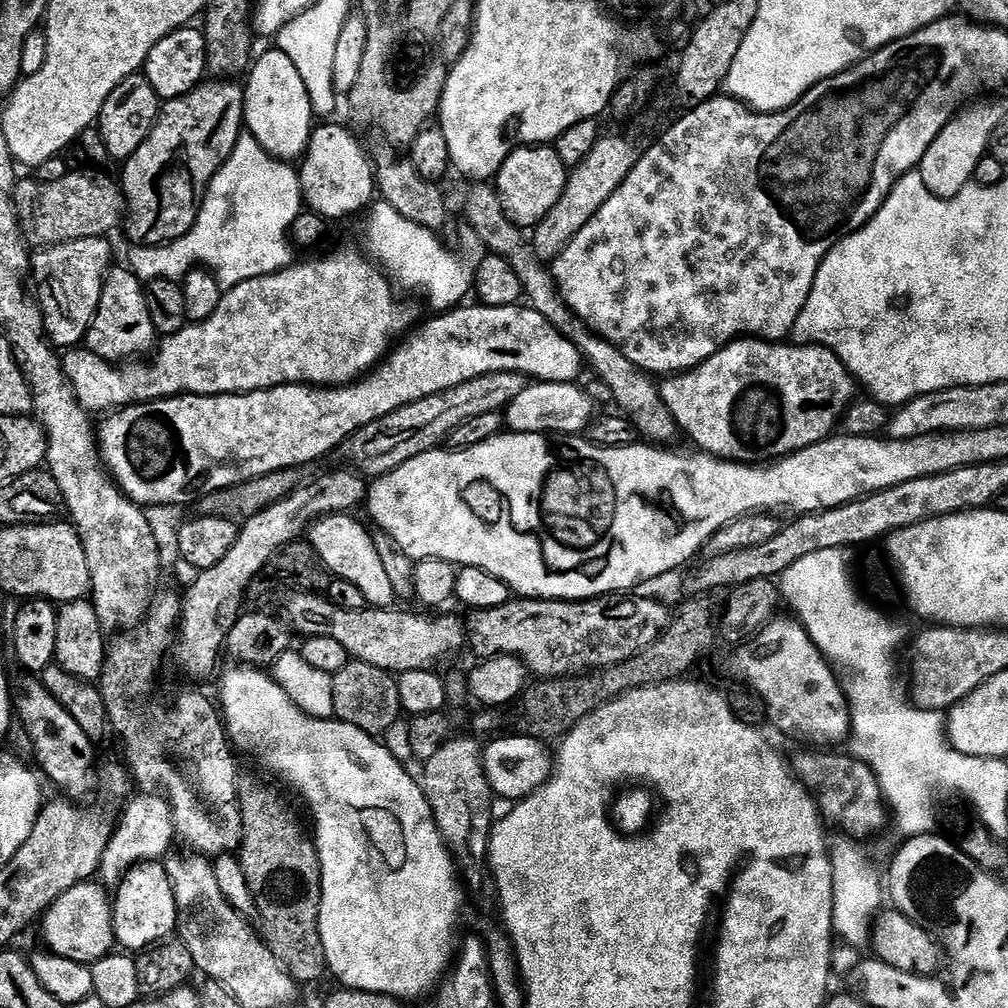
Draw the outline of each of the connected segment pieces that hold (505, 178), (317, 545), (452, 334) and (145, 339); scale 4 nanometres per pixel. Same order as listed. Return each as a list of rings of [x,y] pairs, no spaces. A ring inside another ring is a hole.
[[[521,146],[506,158],[500,172],[494,177],[494,187],[500,193],[502,210],[521,230],[536,227],[550,210],[554,210],[554,202],[562,198],[562,190],[568,181],[569,169],[564,167],[562,158],[558,158],[552,146]]]
[[[333,514],[315,521],[307,533],[307,543],[314,546],[314,550],[333,577],[354,582],[354,586],[362,590],[365,605],[391,609],[395,605],[392,603],[397,603],[398,597],[394,586],[390,586],[386,566],[382,566],[382,558],[376,549],[376,540],[354,517],[352,514]]]
[[[456,306],[451,311],[443,314],[433,315],[433,320],[425,322],[421,328],[413,327],[385,355],[384,359],[367,373],[366,378],[359,382],[353,382],[347,386],[324,386],[317,390],[315,387],[306,384],[280,384],[277,388],[266,388],[263,392],[242,392],[239,394],[225,394],[223,396],[194,396],[185,394],[182,396],[169,396],[162,400],[150,400],[143,404],[134,404],[126,408],[119,409],[115,414],[109,415],[104,425],[98,428],[98,452],[102,457],[102,464],[110,473],[115,485],[124,493],[128,499],[135,504],[149,506],[148,504],[192,504],[195,505],[201,498],[208,496],[212,492],[217,492],[223,488],[229,488],[235,484],[241,484],[247,480],[253,480],[259,476],[265,476],[271,472],[277,472],[283,468],[303,469],[304,464],[312,464],[315,460],[323,458],[327,452],[335,453],[340,445],[354,435],[362,426],[406,406],[410,402],[418,402],[422,398],[430,398],[430,394],[438,394],[442,390],[450,390],[462,382],[470,382],[470,378],[478,378],[482,374],[494,374],[498,370],[507,372],[521,372],[524,376],[536,382],[546,384],[570,384],[579,381],[580,367],[585,367],[585,357],[580,355],[578,346],[570,342],[556,327],[553,326],[538,310],[531,306],[498,306],[490,308],[487,306],[475,306],[476,308],[466,308],[467,306]]]
[[[113,267],[104,277],[102,298],[92,323],[88,326],[86,347],[103,360],[125,361],[128,352],[151,349],[157,343],[158,333],[154,322],[150,322],[150,310],[146,310],[145,285],[127,267]],[[152,344],[152,345],[151,345]]]

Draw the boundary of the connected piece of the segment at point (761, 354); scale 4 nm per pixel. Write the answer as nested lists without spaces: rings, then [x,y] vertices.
[[[737,338],[731,344],[725,344],[719,348],[710,359],[704,360],[696,368],[689,368],[687,372],[672,374],[667,377],[665,384],[659,385],[659,391],[670,414],[676,420],[679,431],[685,436],[688,435],[697,444],[701,453],[709,456],[716,456],[719,460],[732,460],[735,464],[755,464],[757,466],[767,465],[785,456],[794,454],[806,446],[814,446],[818,442],[828,439],[837,431],[842,417],[848,411],[857,395],[857,385],[853,376],[848,372],[848,368],[831,350],[818,344],[801,344],[799,342],[773,342],[761,340],[759,338]]]

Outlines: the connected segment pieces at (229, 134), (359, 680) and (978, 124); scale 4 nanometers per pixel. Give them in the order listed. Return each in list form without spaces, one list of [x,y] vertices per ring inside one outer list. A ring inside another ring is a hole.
[[[212,82],[216,84],[201,83],[200,87],[188,92],[185,96],[180,96],[176,100],[167,101],[166,107],[161,111],[160,118],[150,130],[146,142],[138,146],[135,154],[129,160],[123,161],[124,180],[122,179],[122,200],[126,205],[126,219],[123,221],[122,228],[128,231],[128,236],[136,246],[159,246],[161,244],[171,244],[172,241],[182,238],[191,230],[196,221],[196,216],[200,213],[202,203],[202,190],[207,189],[208,183],[216,177],[216,172],[223,166],[224,161],[230,158],[238,138],[242,135],[244,128],[244,89],[236,82]]]
[[[350,662],[332,677],[332,682],[335,719],[358,726],[358,730],[377,738],[383,737],[384,732],[401,719],[399,686],[393,673],[384,672],[378,666]]]
[[[972,102],[960,109],[952,121],[940,131],[938,138],[926,150],[920,160],[919,174],[922,182],[940,200],[953,200],[963,188],[969,187],[974,170],[988,151],[988,133],[998,122],[1006,119],[1006,112],[1000,104]]]

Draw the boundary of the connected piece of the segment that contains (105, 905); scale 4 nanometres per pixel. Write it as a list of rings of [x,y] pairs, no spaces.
[[[85,882],[66,890],[62,898],[58,898],[49,906],[48,911],[42,917],[44,924],[44,940],[48,943],[47,951],[54,956],[61,956],[63,960],[78,962],[85,966],[98,963],[102,958],[113,955],[117,947],[116,931],[112,921],[112,900],[104,893],[105,885],[100,882]]]

